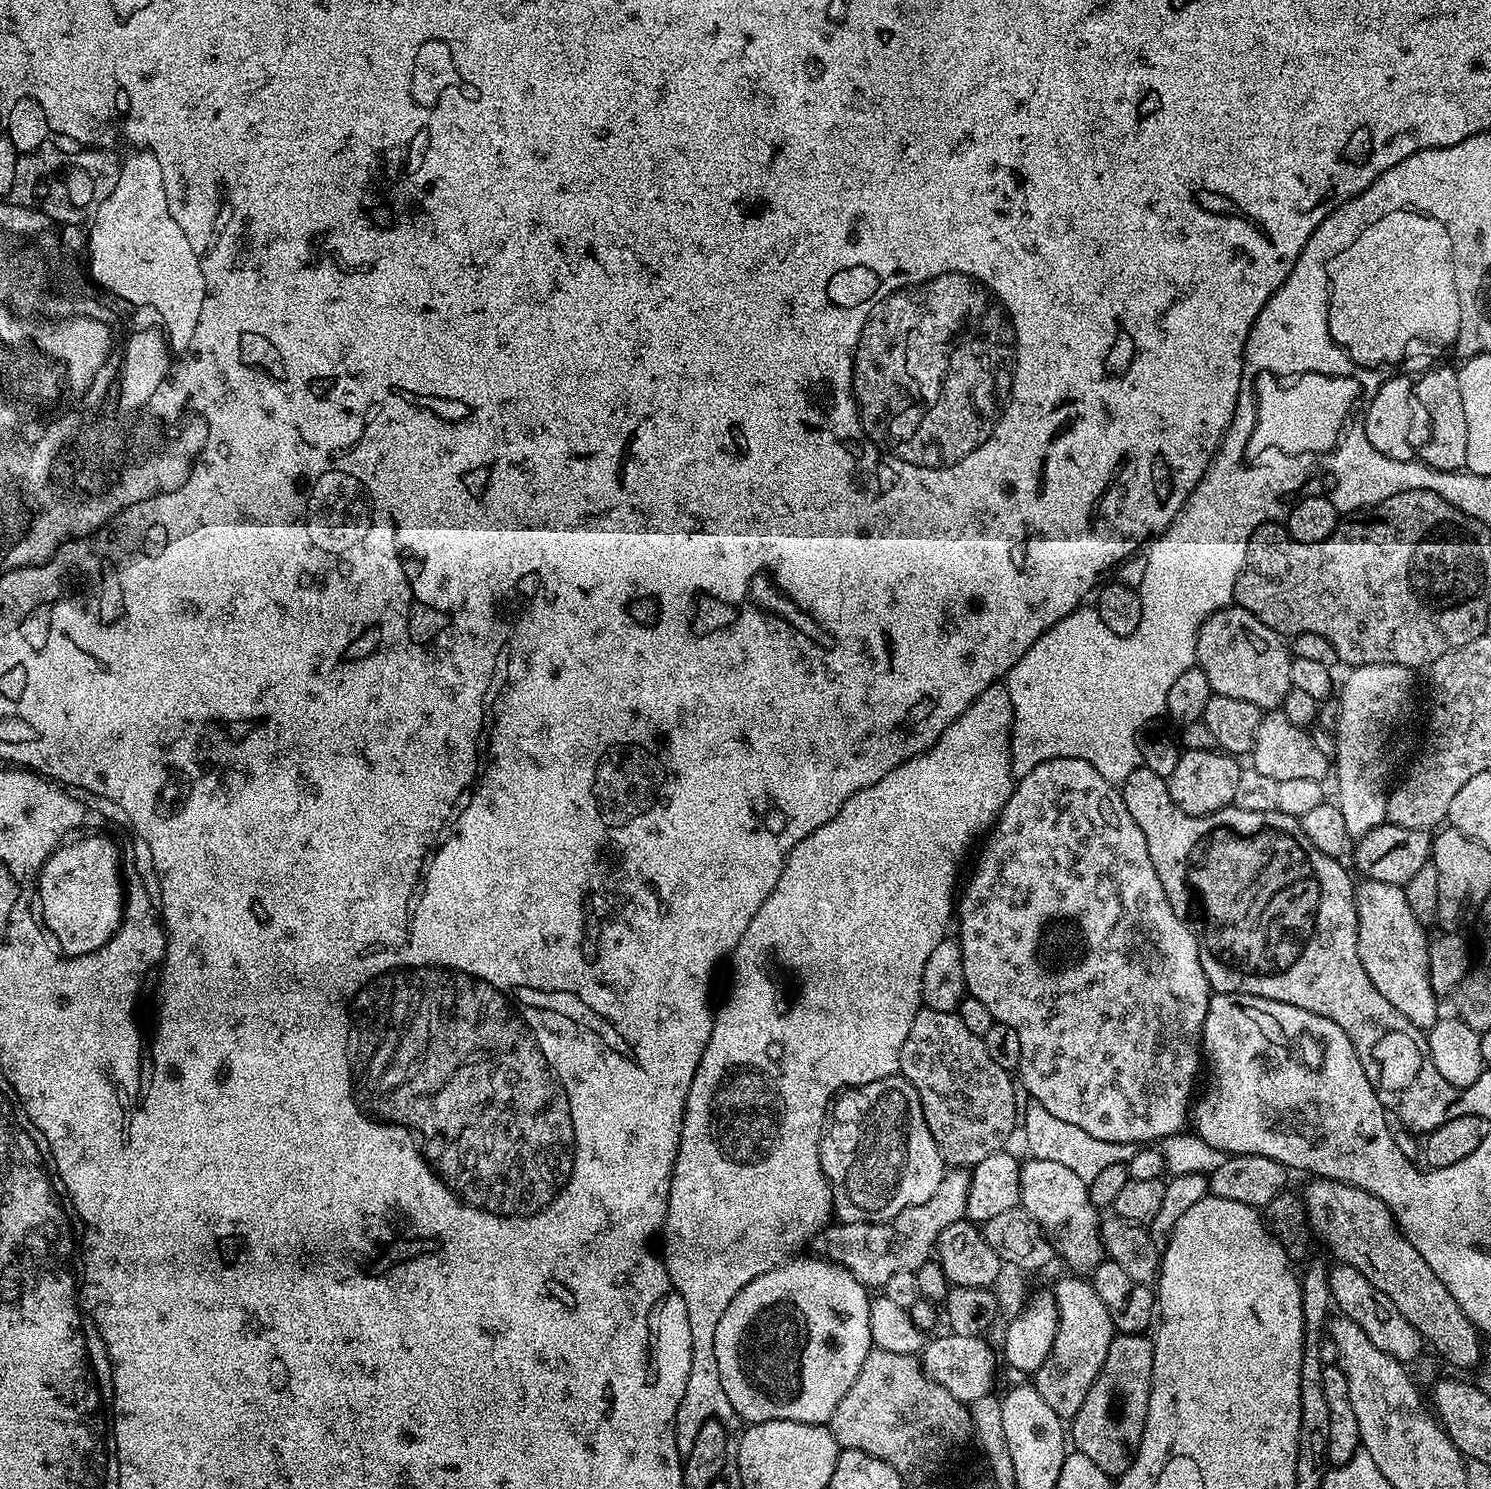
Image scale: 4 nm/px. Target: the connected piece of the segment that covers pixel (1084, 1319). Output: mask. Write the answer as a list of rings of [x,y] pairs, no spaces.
[[[1067,1275],[1051,1289],[1057,1302],[1057,1334],[1049,1356],[1034,1373],[1034,1385],[1050,1409],[1064,1422],[1071,1422],[1078,1410],[1082,1410],[1082,1402],[1086,1402],[1086,1394],[1090,1394],[1102,1362],[1106,1362],[1106,1350],[1110,1350],[1114,1329],[1102,1298],[1098,1298],[1091,1283],[1079,1275]]]

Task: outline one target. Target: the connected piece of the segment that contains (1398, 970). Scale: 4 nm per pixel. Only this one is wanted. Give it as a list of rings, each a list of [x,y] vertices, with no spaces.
[[[1364,878],[1355,885],[1355,890],[1358,958],[1362,958],[1362,970],[1370,974],[1374,990],[1378,990],[1378,994],[1382,994],[1382,998],[1386,998],[1386,1002],[1398,1010],[1398,1014],[1422,1030],[1434,1027],[1438,1019],[1438,997],[1430,986],[1430,936],[1424,933],[1425,925],[1416,917],[1414,910],[1410,910],[1410,902],[1406,902],[1401,885]]]

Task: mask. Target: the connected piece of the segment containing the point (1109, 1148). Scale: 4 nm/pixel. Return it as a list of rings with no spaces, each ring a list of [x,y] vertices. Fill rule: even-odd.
[[[1030,1099],[1028,1102],[1022,1135],[1026,1140],[1028,1154],[1033,1159],[1061,1163],[1062,1166],[1073,1170],[1078,1178],[1082,1178],[1088,1183],[1092,1183],[1094,1178],[1098,1178],[1107,1166],[1127,1163],[1136,1151],[1131,1144],[1105,1142],[1102,1139],[1091,1137],[1086,1130],[1081,1130],[1078,1126],[1071,1125],[1070,1122],[1055,1118],[1054,1114],[1051,1114],[1034,1099]]]

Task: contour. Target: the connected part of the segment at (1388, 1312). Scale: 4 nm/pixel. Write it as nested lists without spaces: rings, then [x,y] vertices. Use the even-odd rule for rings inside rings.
[[[1333,1263],[1328,1270],[1328,1285],[1333,1305],[1337,1309],[1340,1307],[1339,1315],[1345,1320],[1352,1320],[1358,1326],[1362,1326],[1362,1330],[1366,1330],[1366,1338],[1370,1338],[1370,1342],[1374,1342],[1378,1350],[1386,1350],[1386,1354],[1401,1362],[1419,1358],[1422,1338],[1418,1330],[1414,1330],[1414,1326],[1410,1326],[1406,1318],[1402,1318],[1398,1306],[1394,1306],[1394,1302],[1390,1302],[1390,1298],[1382,1294],[1382,1290],[1370,1286],[1370,1282],[1366,1282],[1366,1278],[1362,1278],[1362,1274],[1354,1270],[1354,1266]]]

